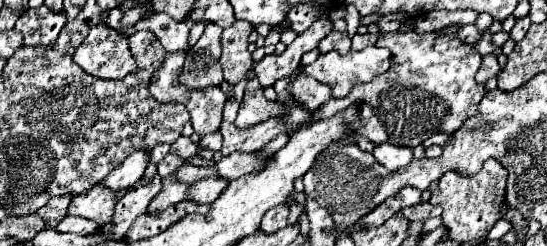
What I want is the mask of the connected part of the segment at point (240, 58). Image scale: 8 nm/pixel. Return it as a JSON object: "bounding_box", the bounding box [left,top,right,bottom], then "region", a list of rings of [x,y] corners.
{"bounding_box":[220,20,272,84],"region":[[[236,20],[230,28],[222,32],[222,54],[220,54],[220,66],[224,72],[224,80],[228,84],[236,84],[246,76],[246,72],[252,68],[252,58],[248,52],[248,36],[253,30],[266,37],[272,26],[260,24],[254,26],[250,22]]]}

